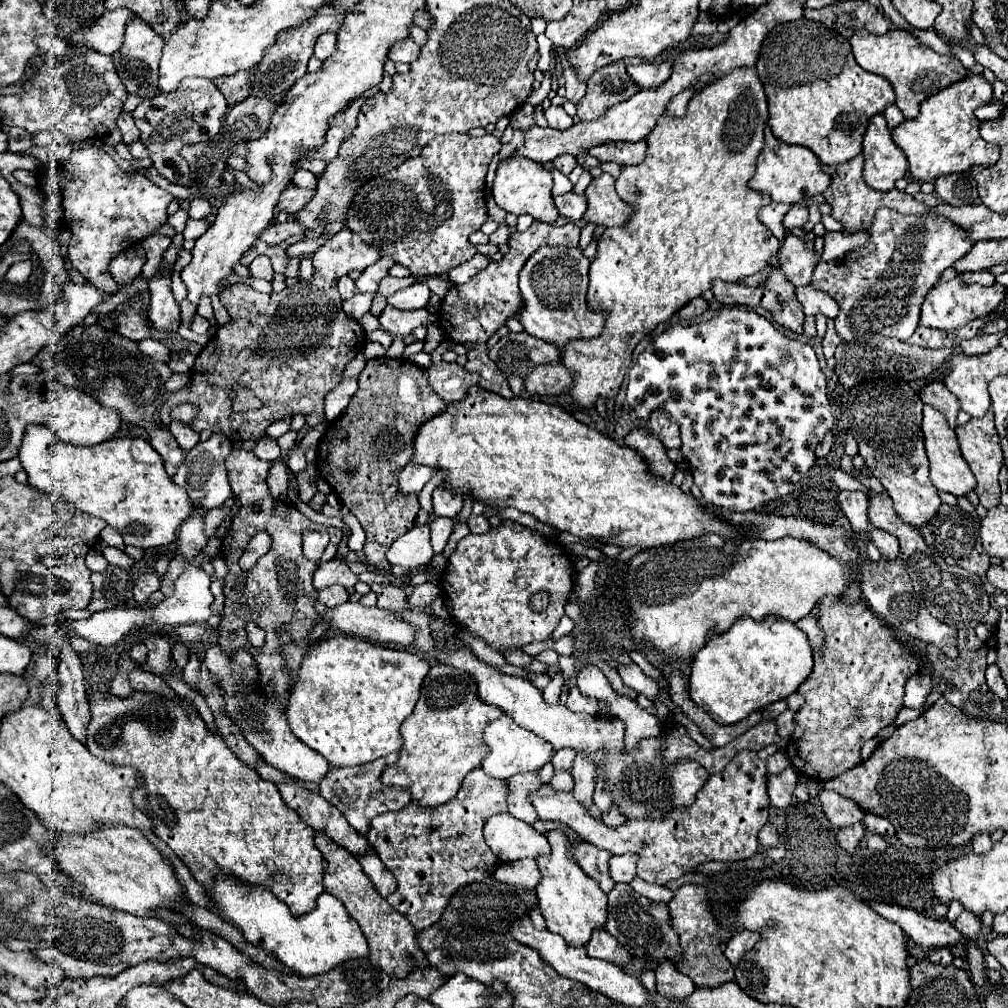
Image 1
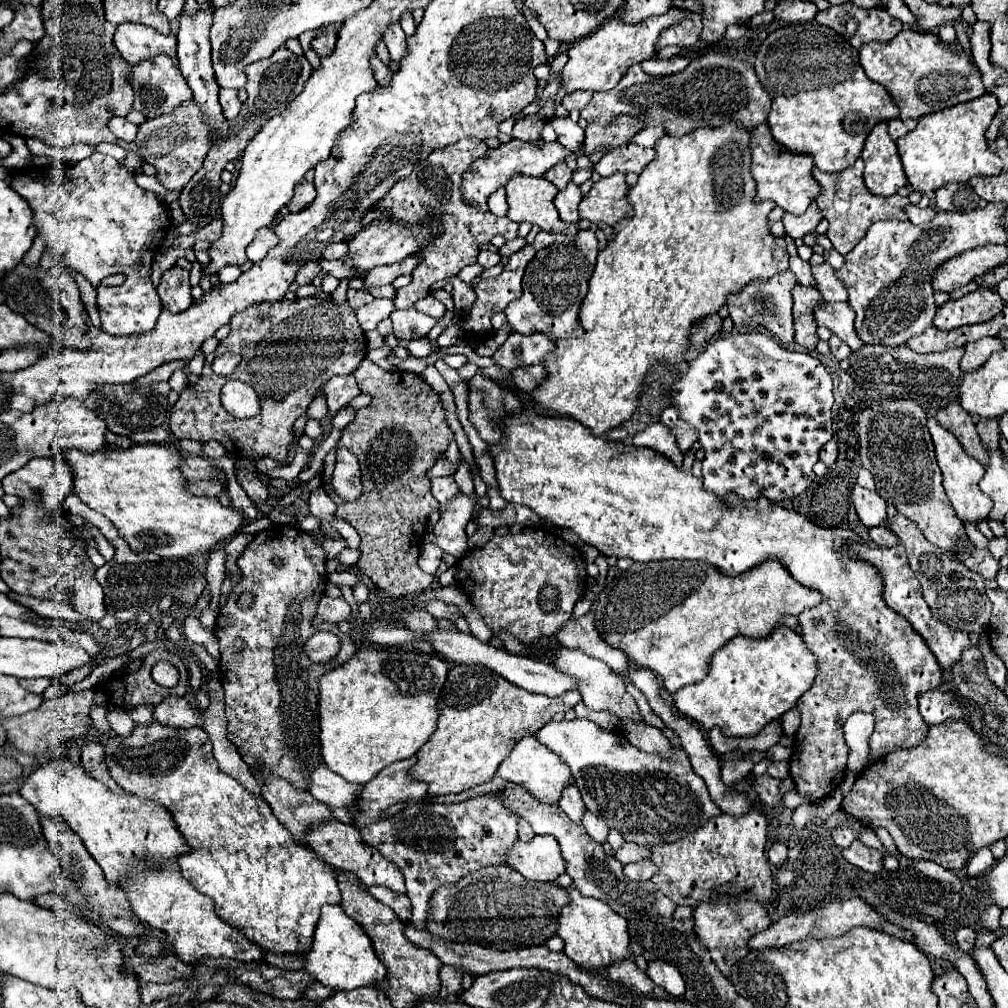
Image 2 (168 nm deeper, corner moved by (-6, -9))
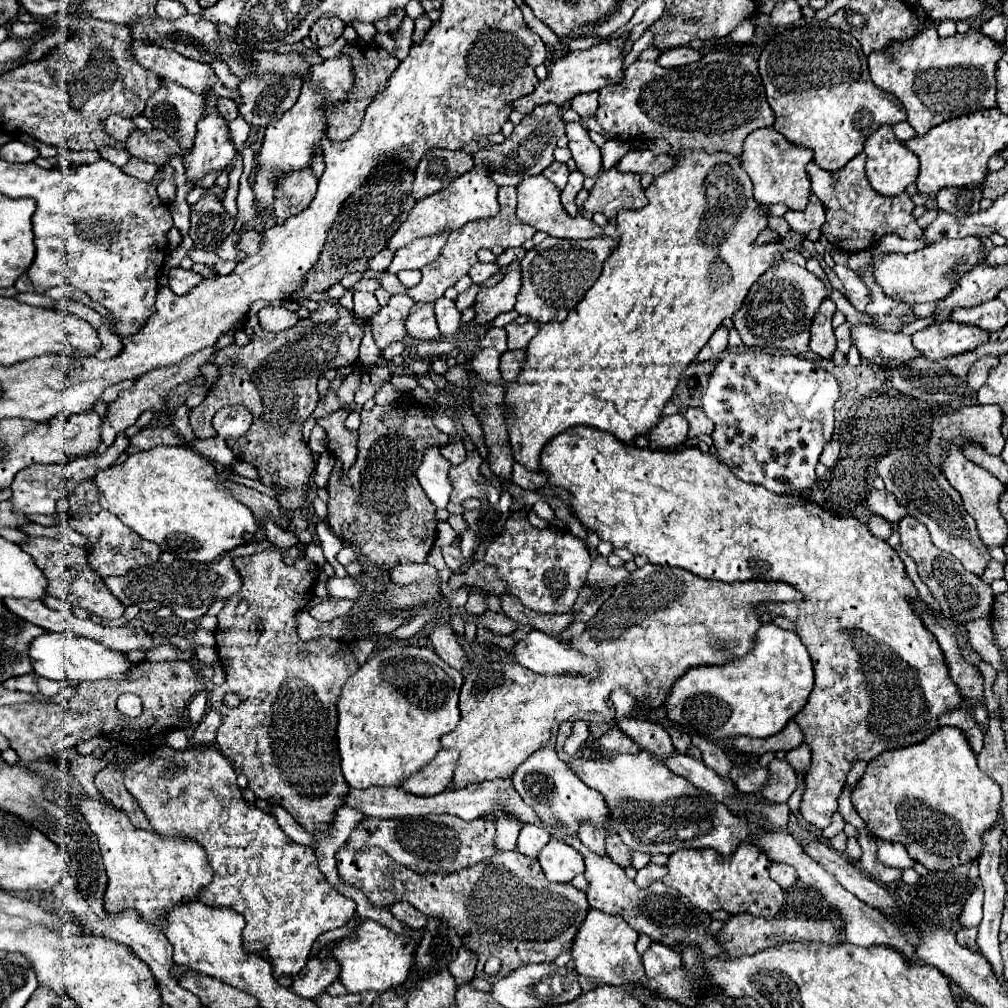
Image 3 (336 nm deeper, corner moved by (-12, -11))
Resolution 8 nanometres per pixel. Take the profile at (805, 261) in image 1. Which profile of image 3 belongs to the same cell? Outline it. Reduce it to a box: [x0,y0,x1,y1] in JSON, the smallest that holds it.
[833,266,869,312]

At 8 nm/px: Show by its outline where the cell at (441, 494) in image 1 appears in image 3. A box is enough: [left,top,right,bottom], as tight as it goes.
[417,446,451,508]

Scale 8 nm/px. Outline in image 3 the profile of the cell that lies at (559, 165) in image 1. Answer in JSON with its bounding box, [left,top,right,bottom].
[543,162,569,190]

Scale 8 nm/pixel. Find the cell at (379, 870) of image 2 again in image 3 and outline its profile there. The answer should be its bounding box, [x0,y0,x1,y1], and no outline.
[337,846,591,982]

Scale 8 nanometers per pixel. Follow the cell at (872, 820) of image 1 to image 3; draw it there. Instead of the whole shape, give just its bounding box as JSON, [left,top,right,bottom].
[877,840,915,868]

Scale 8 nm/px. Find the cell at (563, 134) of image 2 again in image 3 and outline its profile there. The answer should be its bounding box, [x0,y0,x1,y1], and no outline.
[565,122,601,176]

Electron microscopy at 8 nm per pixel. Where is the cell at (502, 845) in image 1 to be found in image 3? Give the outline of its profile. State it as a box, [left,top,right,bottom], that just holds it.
[537,838,585,882]

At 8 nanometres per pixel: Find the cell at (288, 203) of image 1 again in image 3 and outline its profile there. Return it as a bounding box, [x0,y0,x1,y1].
[273,168,317,220]

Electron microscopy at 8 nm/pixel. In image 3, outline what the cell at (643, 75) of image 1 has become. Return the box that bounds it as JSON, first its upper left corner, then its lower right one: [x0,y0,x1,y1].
[657,46,699,68]

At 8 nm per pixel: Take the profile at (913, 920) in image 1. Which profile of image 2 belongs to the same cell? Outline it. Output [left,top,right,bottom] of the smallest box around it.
[749,898,915,950]

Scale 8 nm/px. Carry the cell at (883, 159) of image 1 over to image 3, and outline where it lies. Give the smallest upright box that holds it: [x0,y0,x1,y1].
[865,126,919,196]

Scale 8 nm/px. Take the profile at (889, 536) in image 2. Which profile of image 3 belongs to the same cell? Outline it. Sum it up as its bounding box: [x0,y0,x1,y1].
[867,514,893,540]

